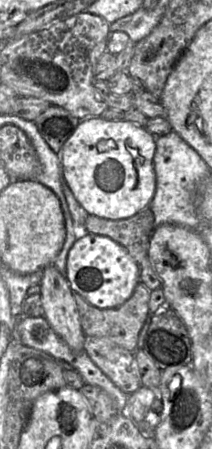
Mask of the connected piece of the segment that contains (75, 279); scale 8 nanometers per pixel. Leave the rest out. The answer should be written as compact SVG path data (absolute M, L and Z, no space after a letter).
M87 233L71 247L66 264L65 277L73 293L81 295L89 304L100 308L115 308L129 299L140 282L140 269L128 251L119 243L103 235Z

